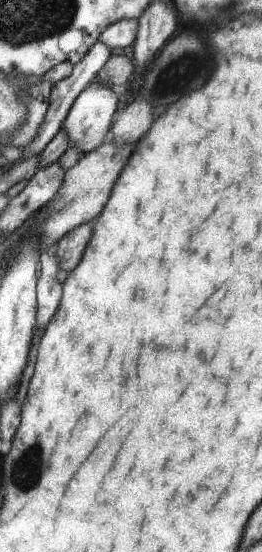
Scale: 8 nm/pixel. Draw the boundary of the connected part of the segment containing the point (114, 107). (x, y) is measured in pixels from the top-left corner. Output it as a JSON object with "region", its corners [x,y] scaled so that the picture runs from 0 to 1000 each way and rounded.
{"region":[[[351,147],[298,172],[260,210],[244,216],[244,234],[267,245],[267,264],[290,264],[321,279],[385,266],[408,250],[412,237],[439,219],[450,199],[454,172],[443,161],[389,147]]]}

